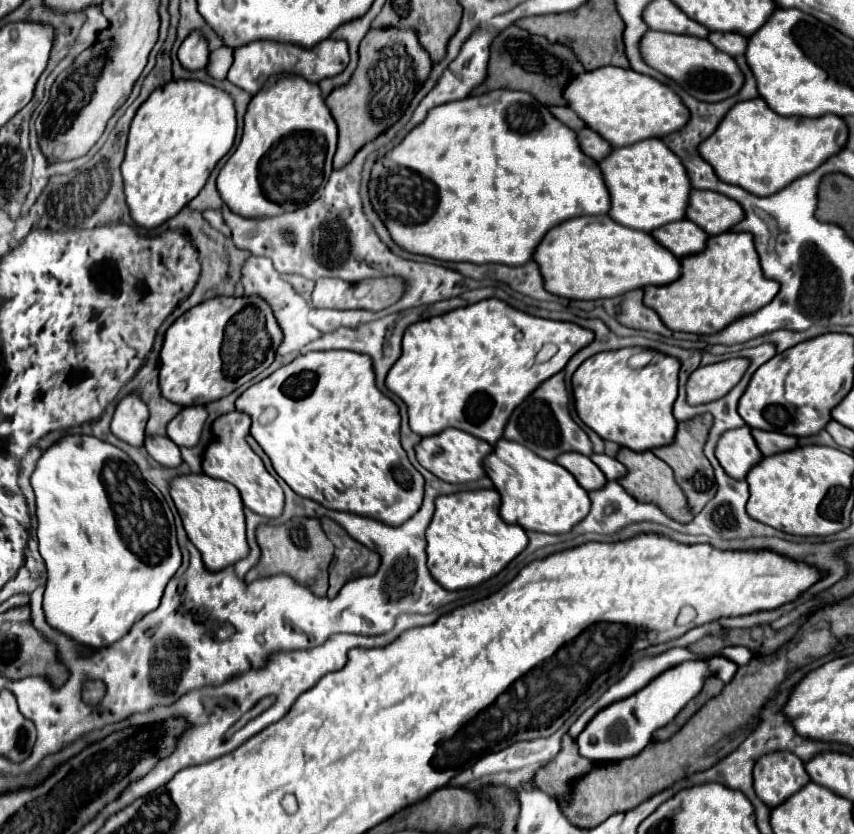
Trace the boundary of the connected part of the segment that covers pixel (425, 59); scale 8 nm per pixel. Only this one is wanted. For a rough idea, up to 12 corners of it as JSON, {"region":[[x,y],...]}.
{"region":[[369,31],[325,99],[341,169],[431,73],[413,31]]}

